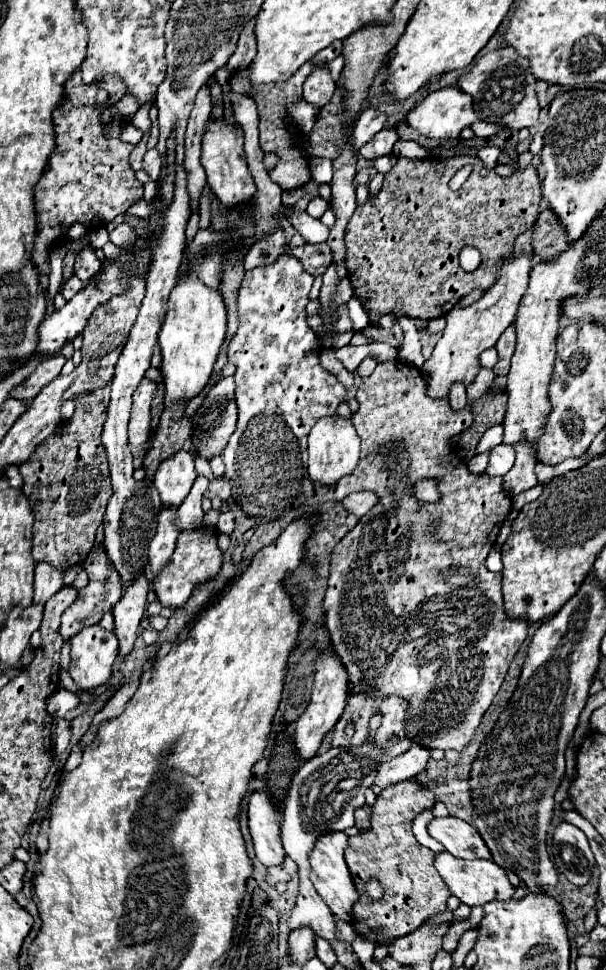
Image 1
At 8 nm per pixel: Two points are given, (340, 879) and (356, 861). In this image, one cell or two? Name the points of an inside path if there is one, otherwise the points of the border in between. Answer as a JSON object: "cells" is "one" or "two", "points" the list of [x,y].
{"cells":"two","points":[[348,837],[348,847],[345,849],[344,858],[353,878],[356,894],[358,894],[358,901],[352,906],[351,922]]}

